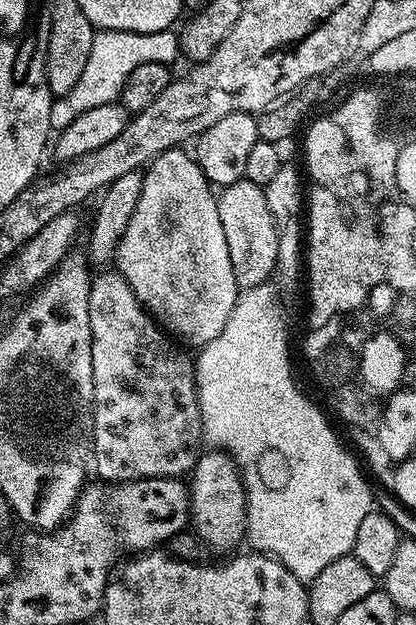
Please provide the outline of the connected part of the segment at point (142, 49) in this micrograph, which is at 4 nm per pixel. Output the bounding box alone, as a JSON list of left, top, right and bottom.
[49,29,181,132]

